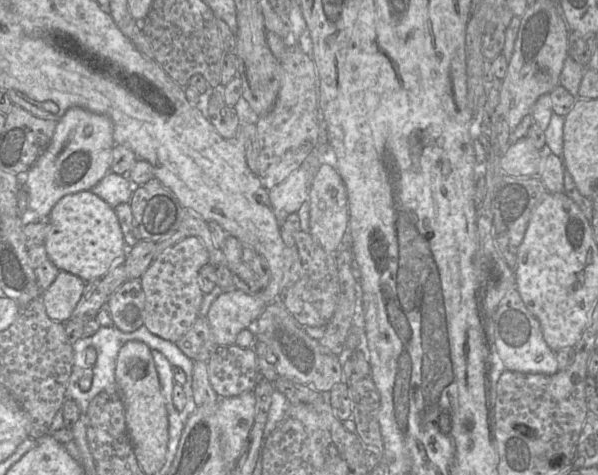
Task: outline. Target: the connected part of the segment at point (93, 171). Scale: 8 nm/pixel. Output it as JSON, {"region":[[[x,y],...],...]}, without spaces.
{"region":[[[80,107],[69,108],[57,121],[49,145],[22,176],[23,187],[28,194],[28,210],[22,216],[23,225],[46,220],[62,197],[92,189],[106,173],[111,172],[114,145],[113,123],[110,118]]]}

